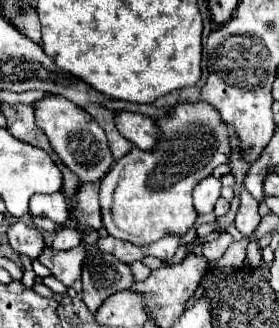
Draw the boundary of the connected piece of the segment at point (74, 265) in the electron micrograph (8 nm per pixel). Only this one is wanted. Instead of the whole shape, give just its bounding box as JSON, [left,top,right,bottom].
[39,245,85,287]

